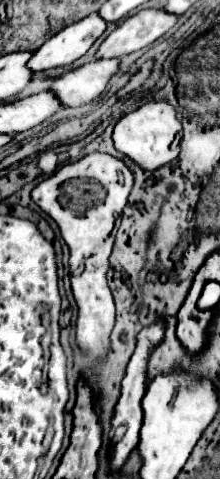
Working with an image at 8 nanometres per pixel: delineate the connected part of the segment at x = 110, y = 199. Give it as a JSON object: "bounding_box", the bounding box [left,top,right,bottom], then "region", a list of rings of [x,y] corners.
{"bounding_box":[31,152,133,360],"region":[[[93,152],[73,164],[61,166],[51,178],[37,184],[31,192],[33,202],[57,222],[61,238],[69,248],[69,278],[79,308],[75,342],[81,354],[97,360],[107,358],[111,346],[109,336],[115,326],[115,304],[105,274],[113,246],[113,226],[127,204],[131,188],[133,174],[123,160]]]}

